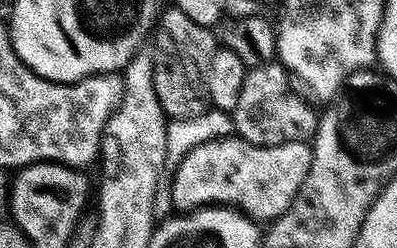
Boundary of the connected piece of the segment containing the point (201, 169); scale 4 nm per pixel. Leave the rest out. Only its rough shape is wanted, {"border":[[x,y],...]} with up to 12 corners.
{"border":[[237,137],[173,168],[182,213],[217,205],[273,221],[311,165],[310,143]]}

